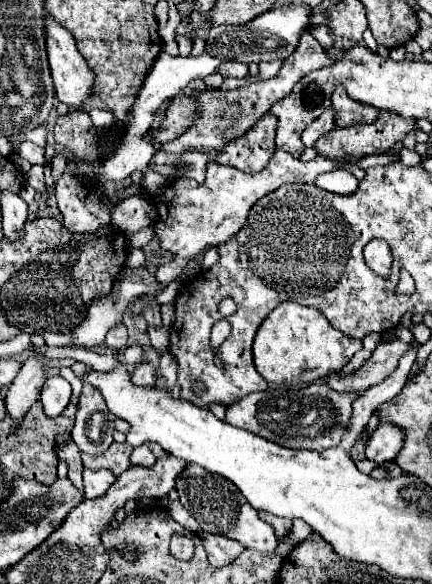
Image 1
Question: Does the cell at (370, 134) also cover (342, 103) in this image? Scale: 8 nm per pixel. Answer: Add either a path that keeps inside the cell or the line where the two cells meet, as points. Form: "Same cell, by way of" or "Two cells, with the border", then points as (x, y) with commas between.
Two cells, with the border (335, 128), (352, 127), (353, 125), (360, 124), (373, 124), (375, 121), (377, 121), (377, 117), (379, 117), (380, 112)

